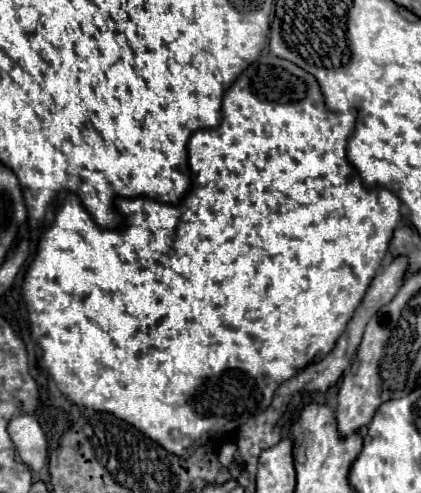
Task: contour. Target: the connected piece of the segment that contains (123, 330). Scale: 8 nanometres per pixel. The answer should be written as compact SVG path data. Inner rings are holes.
M264 52L224 94L220 126L194 132L188 140L192 186L180 204L172 206L148 198L118 198L116 208L126 218L126 226L120 234L120 230L100 228L84 210L80 198L68 192L50 230L44 232L38 242L36 258L30 264L22 286L32 338L42 348L42 366L60 392L78 406L110 412L116 418L130 422L168 452L186 458L192 448L206 442L212 434L230 432L250 416L264 412L282 382L296 376L298 370L306 368L310 362L322 360L334 348L348 320L362 304L366 290L386 258L392 232L402 218L398 196L388 188L368 188L346 158L346 144L352 136L356 116L356 110L328 110L320 84L312 74L288 60L272 56L272 52ZM246 336L256 340L258 350L246 348Z

